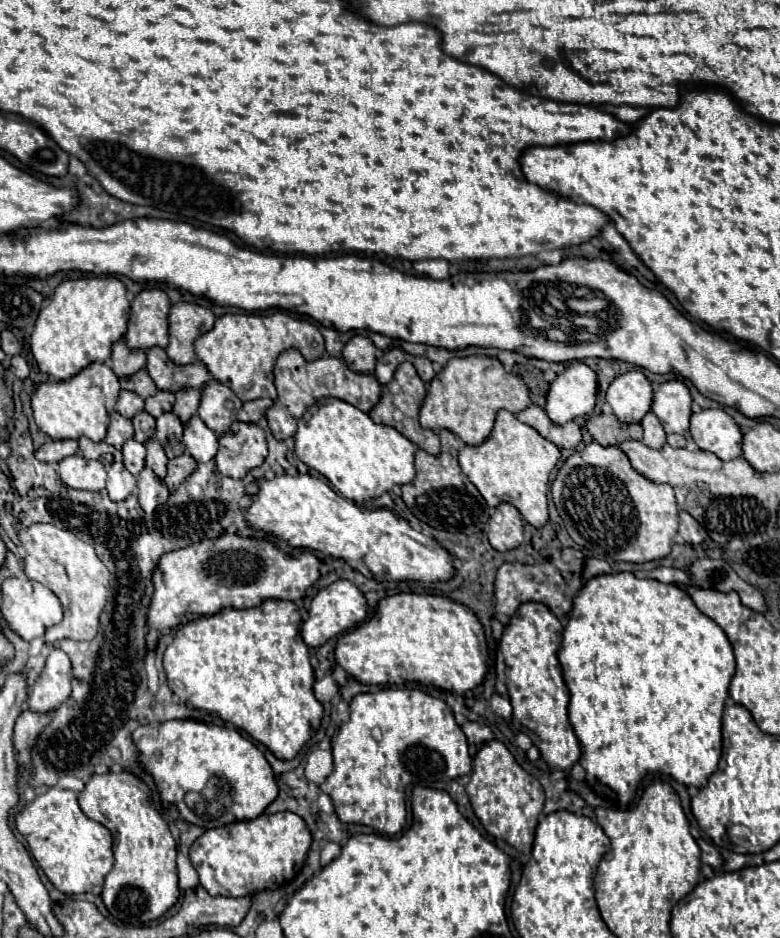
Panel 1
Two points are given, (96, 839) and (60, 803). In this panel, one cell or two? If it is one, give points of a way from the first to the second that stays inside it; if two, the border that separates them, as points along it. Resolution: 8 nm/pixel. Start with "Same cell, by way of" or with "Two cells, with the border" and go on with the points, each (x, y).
Same cell, by way of (78, 832)

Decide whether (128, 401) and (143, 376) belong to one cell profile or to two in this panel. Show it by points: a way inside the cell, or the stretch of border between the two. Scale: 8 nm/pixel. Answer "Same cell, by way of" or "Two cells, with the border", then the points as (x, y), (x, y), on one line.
Two cells, with the border (122, 390), (133, 391), (133, 393), (137, 393), (137, 395), (139, 395), (139, 397), (142, 397), (144, 400)

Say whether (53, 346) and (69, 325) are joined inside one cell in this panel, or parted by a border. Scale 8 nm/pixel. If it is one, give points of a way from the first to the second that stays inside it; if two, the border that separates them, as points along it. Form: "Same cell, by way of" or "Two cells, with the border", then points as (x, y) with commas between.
Same cell, by way of (53, 344), (69, 338)

